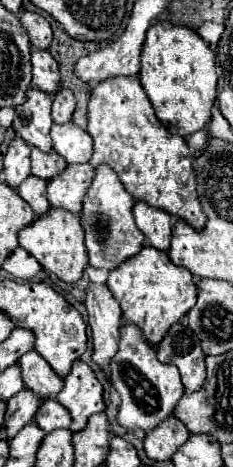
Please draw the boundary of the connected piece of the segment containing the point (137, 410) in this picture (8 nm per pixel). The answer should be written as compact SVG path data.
M133 324L121 326L119 352L111 360L111 384L121 394L121 406L117 412L117 424L129 432L143 430L149 432L157 428L177 406L185 388L181 384L179 372L173 364L161 364L155 356L155 350L145 342L143 332Z

